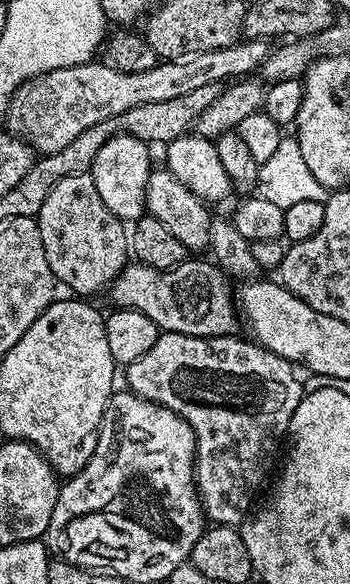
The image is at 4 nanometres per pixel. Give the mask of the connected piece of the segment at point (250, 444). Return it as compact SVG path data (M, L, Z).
M166 331L160 334L158 341L154 341L154 345L150 345L147 353L142 353L138 361L126 367L127 390L178 413L178 417L191 425L196 435L194 486L200 495L200 506L213 524L225 527L243 523L253 510L257 502L256 490L263 485L276 459L276 442L285 438L294 409L298 409L306 394L306 387L300 384L293 364L270 353L255 341L236 338L235 334L194 337Z

